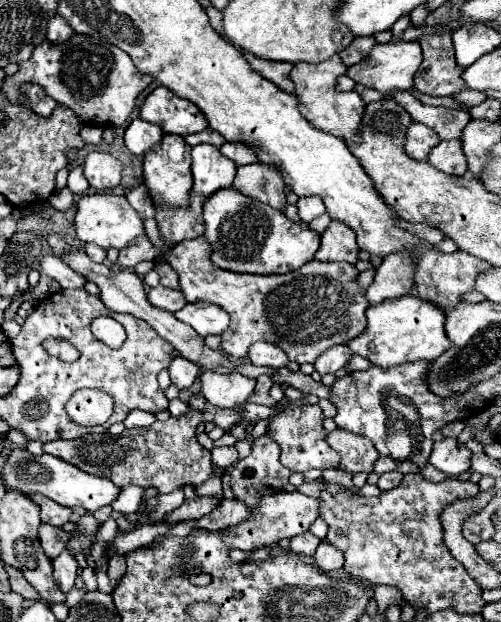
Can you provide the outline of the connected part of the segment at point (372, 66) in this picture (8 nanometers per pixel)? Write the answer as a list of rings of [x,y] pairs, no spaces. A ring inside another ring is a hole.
[[[388,42],[388,44],[376,44],[368,56],[364,56],[358,64],[350,66],[346,70],[346,76],[350,76],[356,84],[362,84],[366,88],[378,90],[382,96],[392,96],[394,92],[408,92],[414,86],[414,74],[416,68],[422,64],[422,50],[418,42]]]

